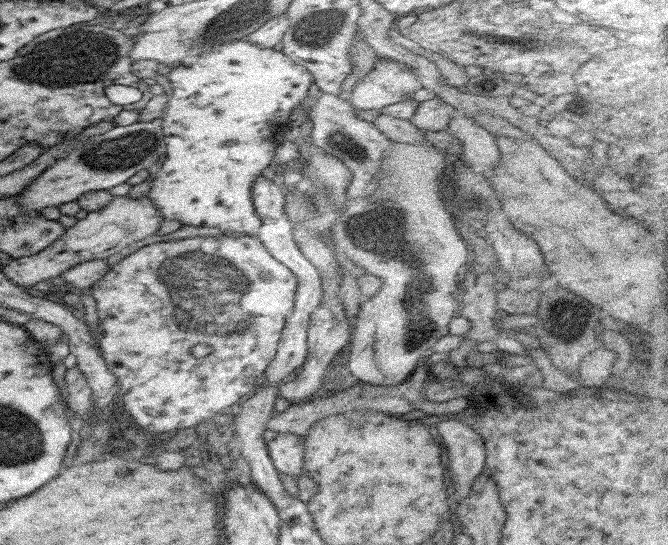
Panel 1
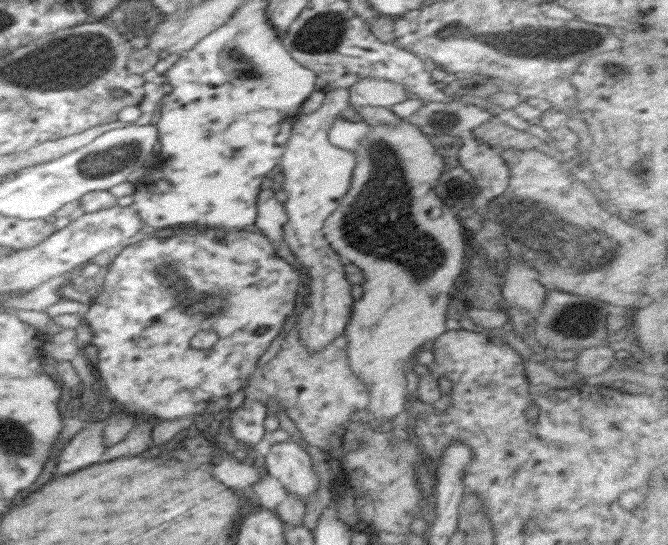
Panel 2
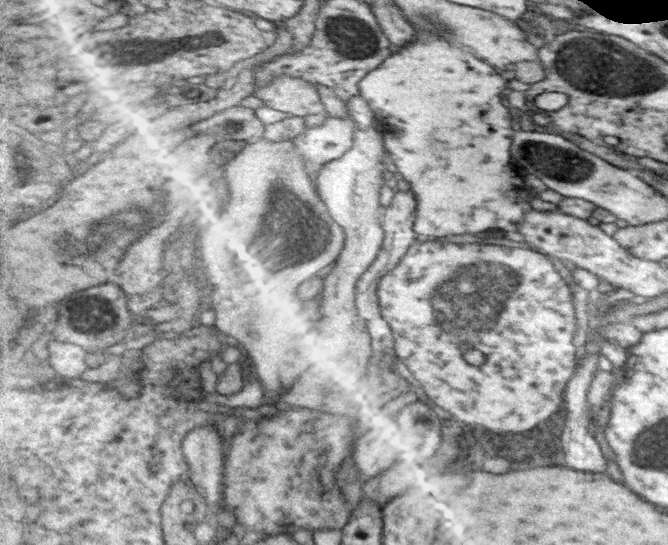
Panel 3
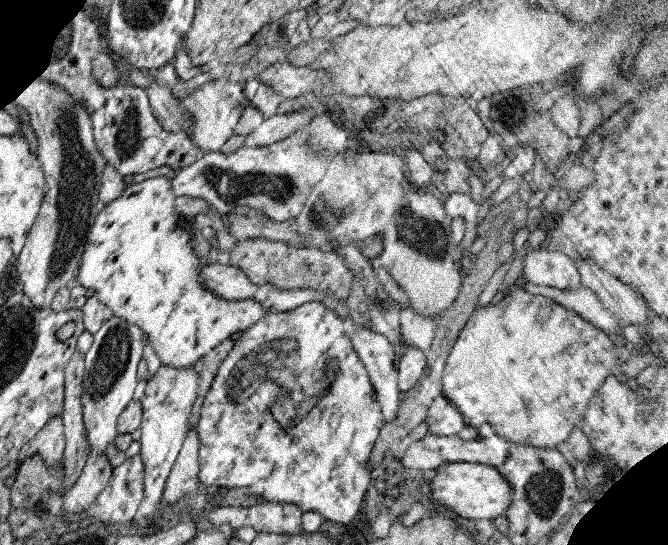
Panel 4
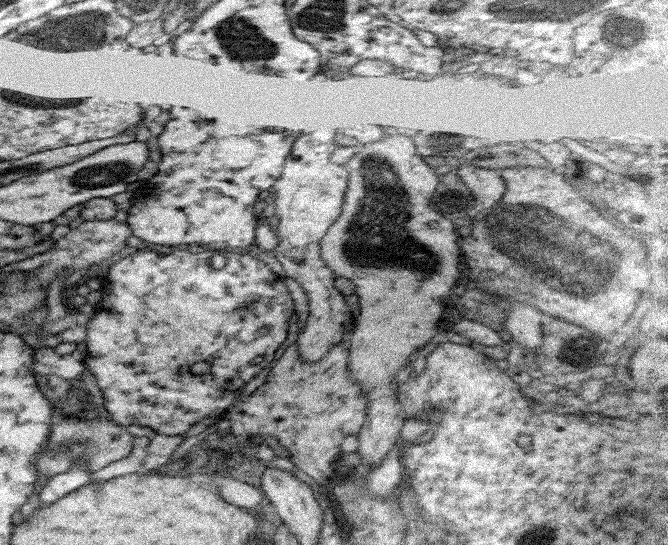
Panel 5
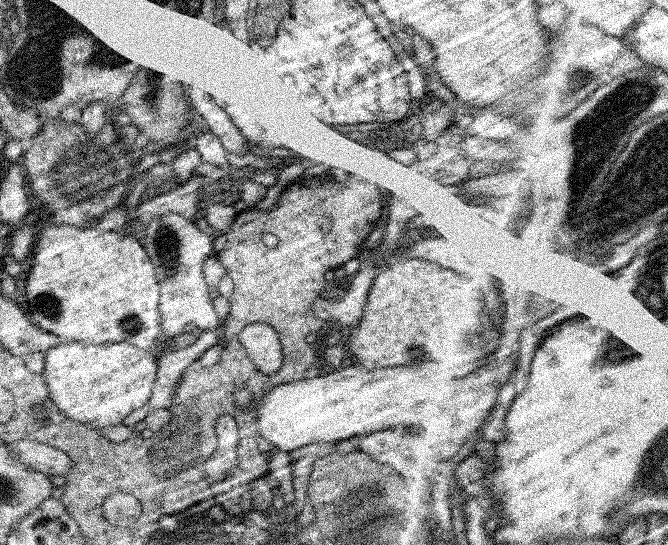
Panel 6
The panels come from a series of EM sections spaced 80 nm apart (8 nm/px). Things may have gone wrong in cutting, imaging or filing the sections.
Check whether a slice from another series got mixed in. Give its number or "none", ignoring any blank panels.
6

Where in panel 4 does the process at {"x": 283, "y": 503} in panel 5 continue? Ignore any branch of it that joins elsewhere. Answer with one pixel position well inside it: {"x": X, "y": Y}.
{"x": 443, "y": 417}

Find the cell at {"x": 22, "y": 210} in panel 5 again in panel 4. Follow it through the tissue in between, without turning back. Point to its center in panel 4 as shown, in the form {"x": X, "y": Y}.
{"x": 111, "y": 378}

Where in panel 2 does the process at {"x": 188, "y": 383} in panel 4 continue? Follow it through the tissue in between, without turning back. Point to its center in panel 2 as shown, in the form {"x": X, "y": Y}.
{"x": 96, "y": 232}

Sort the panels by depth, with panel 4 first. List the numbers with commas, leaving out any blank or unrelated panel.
4, 1, 3, 2, 5

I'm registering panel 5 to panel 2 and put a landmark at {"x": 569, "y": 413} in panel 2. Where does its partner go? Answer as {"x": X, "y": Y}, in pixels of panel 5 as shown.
{"x": 567, "y": 436}

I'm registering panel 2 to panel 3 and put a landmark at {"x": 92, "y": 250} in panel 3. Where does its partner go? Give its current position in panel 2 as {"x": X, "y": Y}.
{"x": 570, "y": 257}

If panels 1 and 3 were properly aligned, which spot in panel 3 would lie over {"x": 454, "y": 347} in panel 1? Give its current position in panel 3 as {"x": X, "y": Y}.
{"x": 208, "y": 340}

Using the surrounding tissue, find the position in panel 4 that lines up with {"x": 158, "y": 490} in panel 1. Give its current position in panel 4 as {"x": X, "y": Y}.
{"x": 399, "y": 544}

